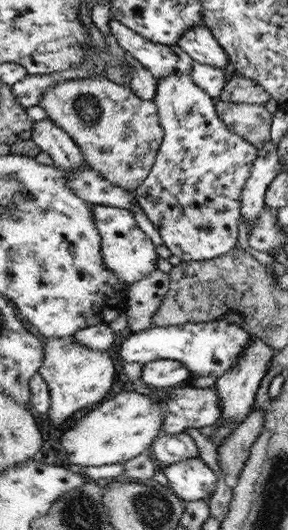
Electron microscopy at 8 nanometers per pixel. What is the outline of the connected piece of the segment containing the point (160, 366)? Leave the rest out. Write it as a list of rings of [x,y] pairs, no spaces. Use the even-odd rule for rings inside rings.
[[[158,360],[144,365],[142,373],[143,381],[156,389],[176,388],[176,385],[184,383],[188,377],[192,377],[190,370],[176,360]]]

